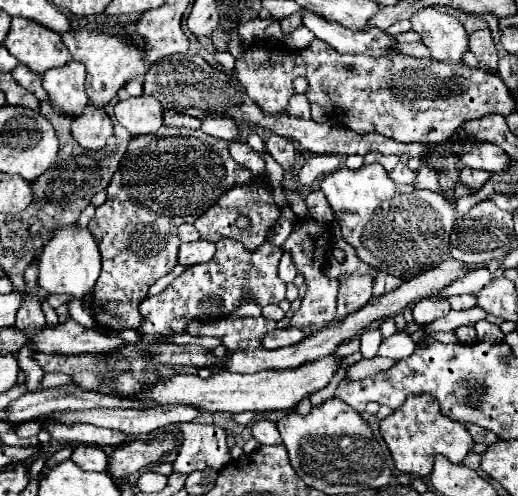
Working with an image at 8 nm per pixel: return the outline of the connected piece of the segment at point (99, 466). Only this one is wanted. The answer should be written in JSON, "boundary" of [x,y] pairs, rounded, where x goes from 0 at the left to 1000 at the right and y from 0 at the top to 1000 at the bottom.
{"boundary":[[[153,895],[141,907],[141,931],[160,944],[160,948],[180,948],[180,952],[203,952],[207,944],[207,915],[199,903],[187,903],[180,895]]]}

